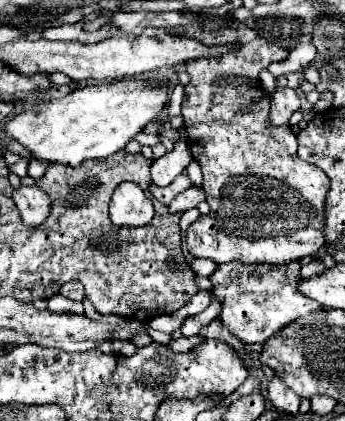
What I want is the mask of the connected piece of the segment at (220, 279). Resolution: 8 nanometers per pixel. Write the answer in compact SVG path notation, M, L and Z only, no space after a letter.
M298 260L286 264L242 264L226 262L218 264L210 276L212 294L220 300L218 320L242 342L266 342L274 332L282 330L288 322L320 312L322 306L302 296L298 288L300 264Z

